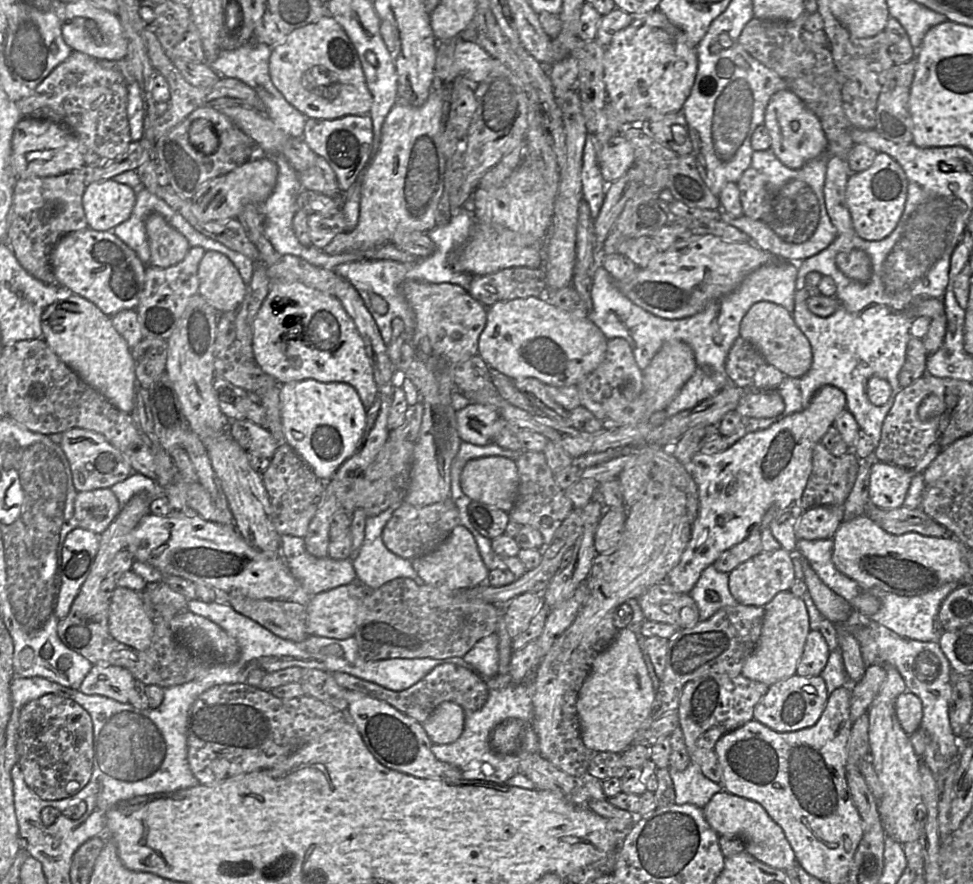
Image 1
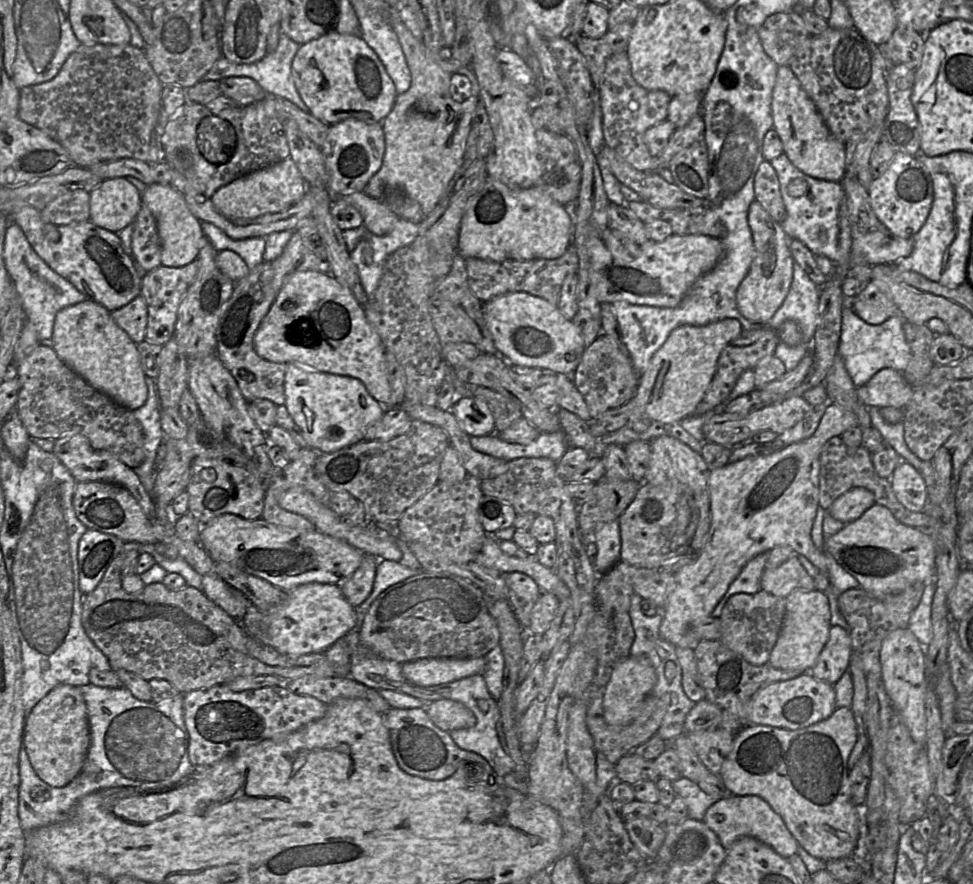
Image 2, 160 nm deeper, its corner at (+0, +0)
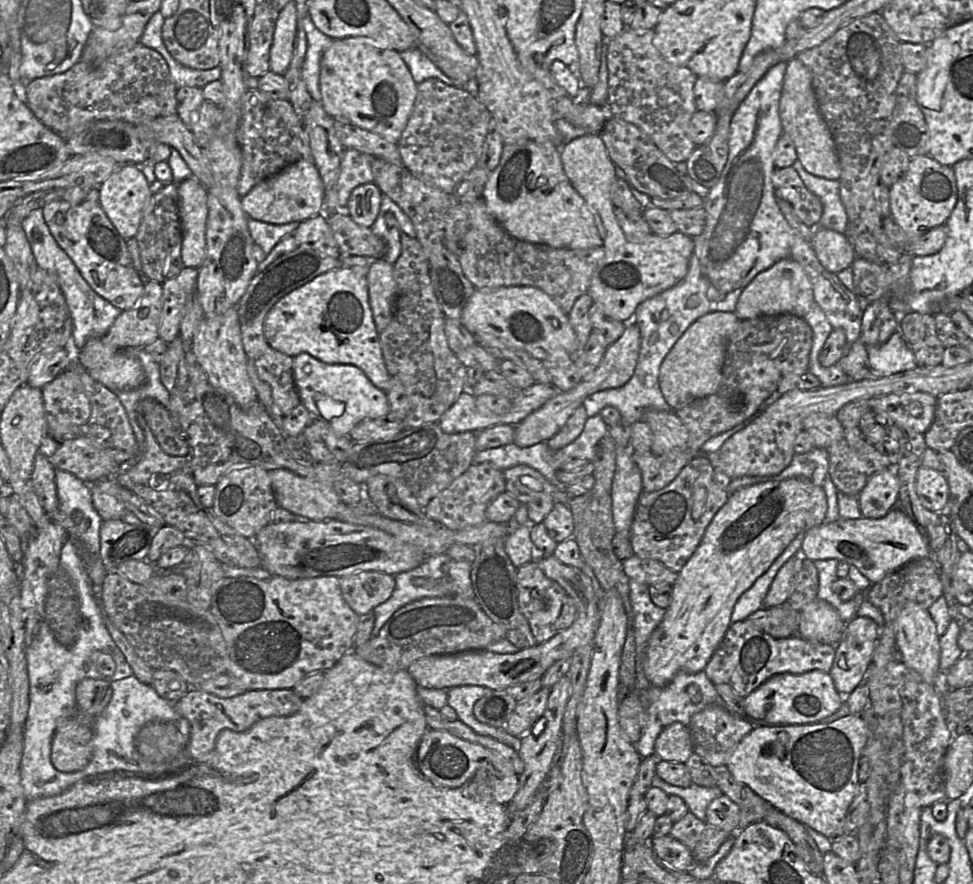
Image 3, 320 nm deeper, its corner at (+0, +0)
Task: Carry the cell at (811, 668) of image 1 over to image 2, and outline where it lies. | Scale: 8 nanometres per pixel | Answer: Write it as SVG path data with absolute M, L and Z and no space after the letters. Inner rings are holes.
M832 626L825 647L807 673L834 685L848 671L851 652L849 630L841 626Z

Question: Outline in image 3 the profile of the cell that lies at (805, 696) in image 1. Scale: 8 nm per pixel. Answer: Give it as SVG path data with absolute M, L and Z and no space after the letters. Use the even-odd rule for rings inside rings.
M812 670L802 674L780 673L772 676L742 701L747 719L767 725L819 723L835 713L842 697L828 672Z

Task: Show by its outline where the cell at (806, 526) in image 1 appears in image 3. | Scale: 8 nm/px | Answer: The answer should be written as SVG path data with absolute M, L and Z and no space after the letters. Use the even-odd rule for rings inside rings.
M893 466L874 474L857 495L862 517L882 518L898 502L900 482Z

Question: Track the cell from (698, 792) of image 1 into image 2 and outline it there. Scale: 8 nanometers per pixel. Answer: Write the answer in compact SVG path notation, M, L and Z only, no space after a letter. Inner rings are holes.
M681 777L671 782L675 793L685 802L689 816L692 819L703 821L707 809L723 797L720 795L710 795L703 791L697 783Z

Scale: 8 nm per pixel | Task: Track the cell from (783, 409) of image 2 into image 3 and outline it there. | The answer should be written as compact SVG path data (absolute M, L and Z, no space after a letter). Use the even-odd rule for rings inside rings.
M813 414L805 419L804 430L815 442L816 447L828 447L838 441L845 440L845 427L836 416Z

